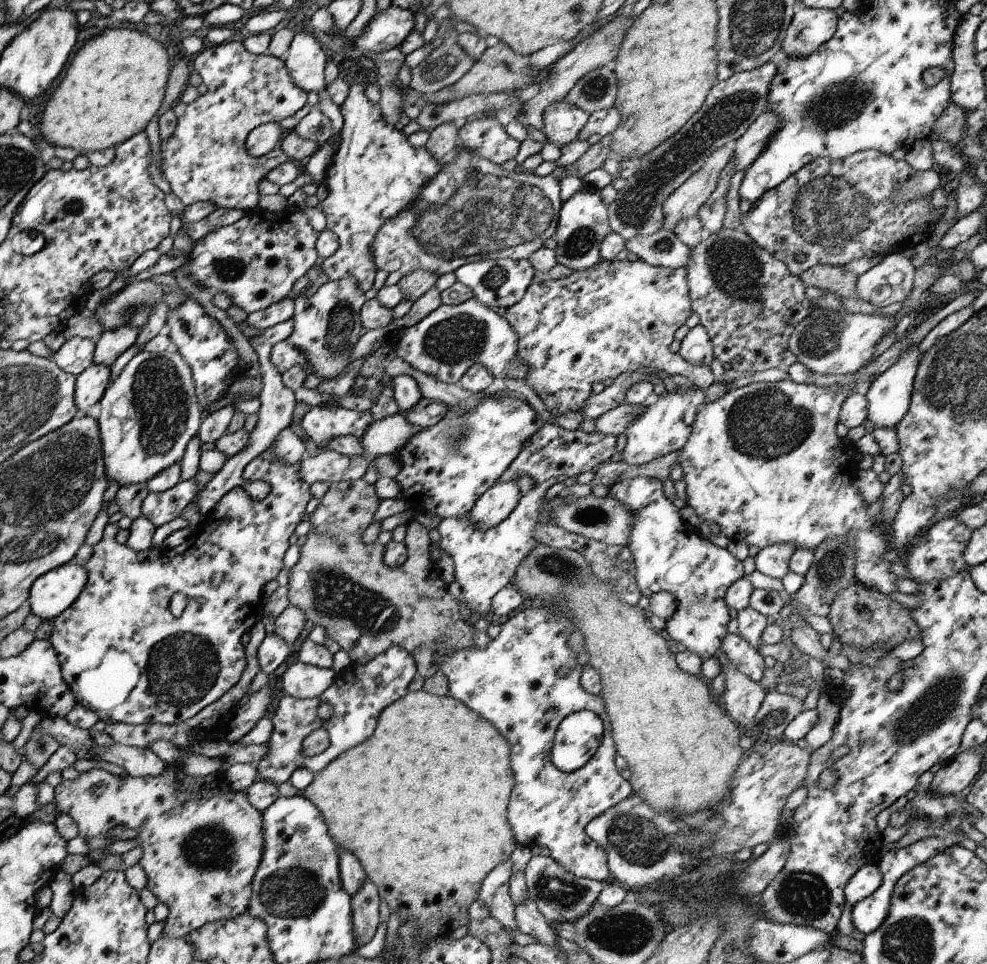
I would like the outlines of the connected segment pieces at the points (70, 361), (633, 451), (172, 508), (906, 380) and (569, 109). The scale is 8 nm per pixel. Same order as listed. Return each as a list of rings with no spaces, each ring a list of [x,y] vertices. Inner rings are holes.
[[[74,337],[64,341],[54,352],[52,359],[62,370],[80,376],[93,363],[96,340]]]
[[[693,385],[692,390],[679,387],[678,393],[668,394],[668,391],[660,396],[652,396],[643,405],[643,411],[628,425],[624,434],[627,442],[622,451],[621,461],[625,463],[641,462],[658,459],[673,450],[681,450],[686,444],[693,429],[695,416],[702,406],[705,392],[700,387]]]
[[[195,480],[179,482],[170,490],[161,493],[149,493],[141,506],[144,515],[155,527],[162,526],[180,516],[185,506],[196,500],[199,487]]]
[[[910,343],[898,357],[872,384],[865,394],[868,401],[867,419],[874,428],[896,428],[901,418],[908,412],[913,382],[919,365],[921,350],[918,343]]]
[[[563,101],[549,104],[543,112],[542,131],[545,139],[560,148],[577,140],[578,132],[586,124],[589,114],[577,104]]]

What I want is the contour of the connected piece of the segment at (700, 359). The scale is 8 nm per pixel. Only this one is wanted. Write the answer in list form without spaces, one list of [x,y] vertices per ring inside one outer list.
[[[702,325],[691,328],[681,342],[678,354],[690,364],[710,366],[714,359],[713,346]]]

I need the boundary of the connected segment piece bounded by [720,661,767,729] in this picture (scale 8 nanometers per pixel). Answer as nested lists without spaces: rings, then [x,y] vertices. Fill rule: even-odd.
[[[732,661],[721,666],[720,674],[724,676],[725,682],[721,705],[744,729],[753,721],[753,716],[758,712],[767,692],[760,684],[748,678]]]

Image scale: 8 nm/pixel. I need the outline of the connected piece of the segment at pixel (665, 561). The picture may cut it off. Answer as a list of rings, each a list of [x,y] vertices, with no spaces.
[[[638,475],[631,479],[621,480],[609,487],[608,495],[633,511],[627,544],[637,566],[635,577],[638,588],[646,596],[653,596],[662,591],[673,594],[676,599],[676,610],[665,622],[665,636],[670,642],[680,644],[681,648],[699,654],[702,660],[718,656],[722,639],[728,634],[727,624],[730,621],[728,606],[725,603],[725,592],[732,581],[744,576],[743,562],[736,559],[726,548],[714,545],[691,525],[682,521],[678,507],[664,495],[660,479]]]

